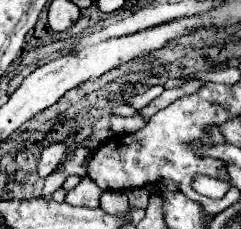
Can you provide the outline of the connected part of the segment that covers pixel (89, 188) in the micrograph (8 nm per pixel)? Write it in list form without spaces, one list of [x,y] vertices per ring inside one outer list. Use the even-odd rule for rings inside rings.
[[[84,177],[74,189],[66,193],[66,201],[70,205],[80,205],[80,207],[96,207],[94,201],[100,201],[100,195],[104,191],[96,187],[96,183],[88,177]]]

